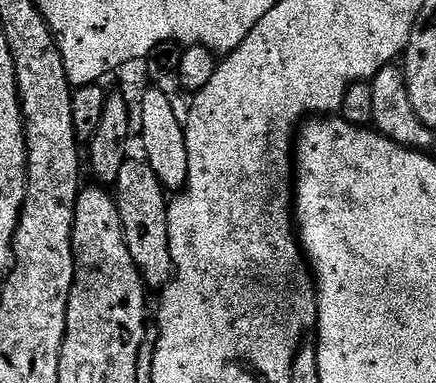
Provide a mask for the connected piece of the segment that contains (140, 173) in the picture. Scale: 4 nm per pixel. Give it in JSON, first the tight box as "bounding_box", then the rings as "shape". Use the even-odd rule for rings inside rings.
{"bounding_box":[116,158,175,289],"shape":[[[127,158],[120,169],[120,177],[116,184],[116,198],[122,224],[126,230],[126,239],[132,245],[142,281],[147,288],[161,289],[174,278],[175,269],[168,237],[168,192],[156,177],[156,173],[152,173],[150,164],[141,158],[138,159]]]}

